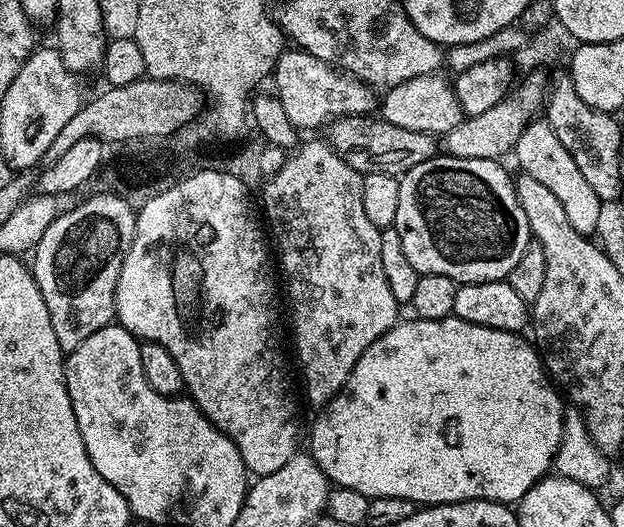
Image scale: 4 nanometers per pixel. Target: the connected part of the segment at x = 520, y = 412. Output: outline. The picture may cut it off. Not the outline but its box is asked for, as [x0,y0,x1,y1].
[309,316,567,506]

